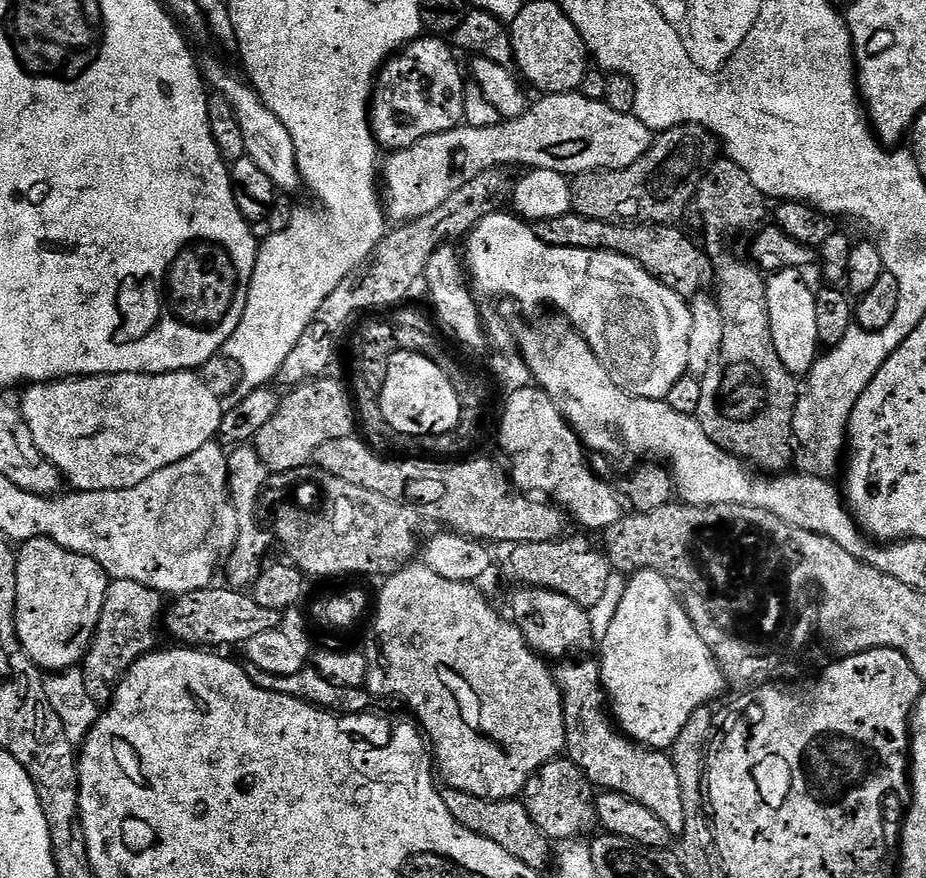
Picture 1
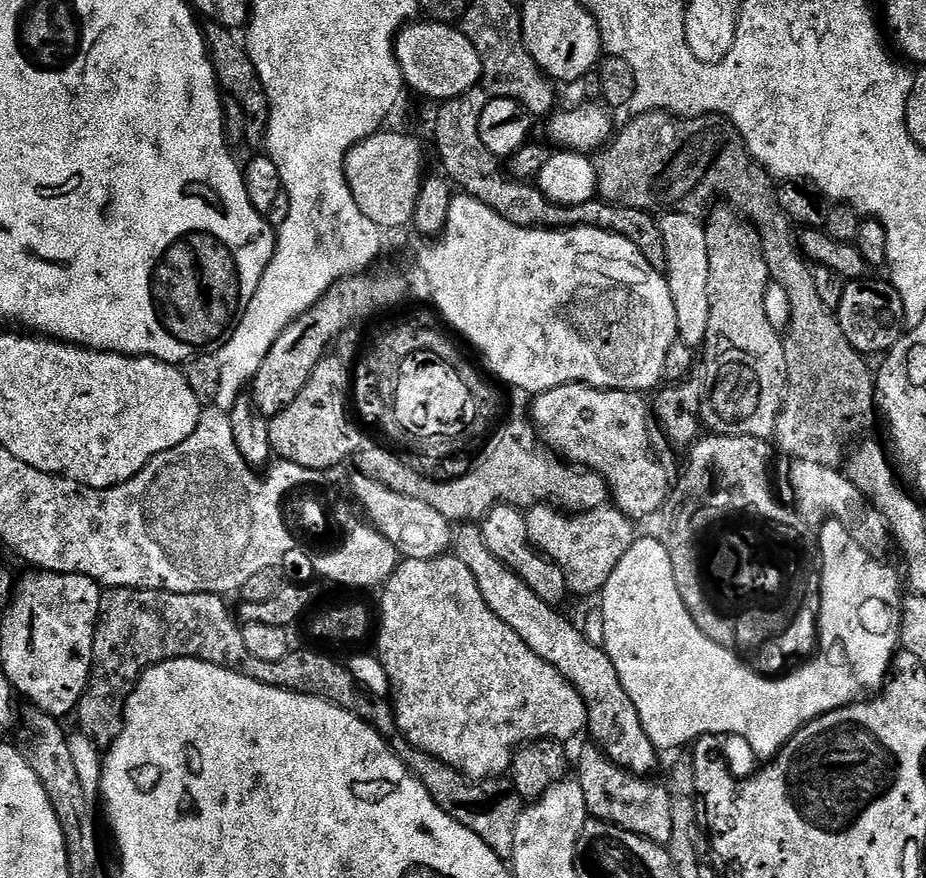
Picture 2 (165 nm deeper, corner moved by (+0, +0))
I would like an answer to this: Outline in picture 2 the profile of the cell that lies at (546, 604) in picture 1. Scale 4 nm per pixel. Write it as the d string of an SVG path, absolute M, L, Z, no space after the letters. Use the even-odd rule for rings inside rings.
M496 504L479 521L482 538L486 538L486 546L490 546L490 554L502 558L542 602L553 606L563 605L563 600L570 596L566 574L562 574L562 566L558 566L554 561L542 555L538 549L528 540L528 531L524 521L524 512L516 508L513 504Z

